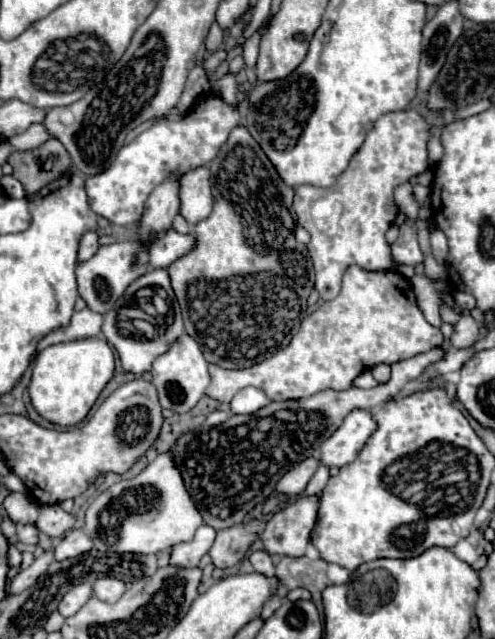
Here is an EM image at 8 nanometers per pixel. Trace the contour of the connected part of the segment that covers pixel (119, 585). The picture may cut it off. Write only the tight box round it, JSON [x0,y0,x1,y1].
[93,578,125,602]

